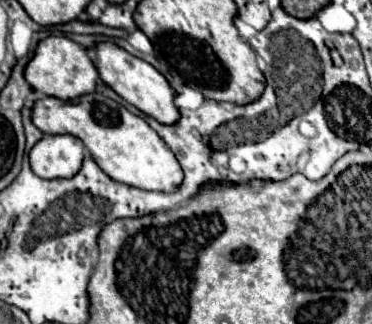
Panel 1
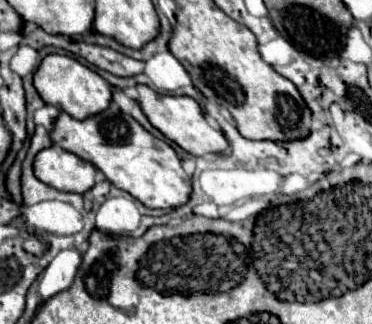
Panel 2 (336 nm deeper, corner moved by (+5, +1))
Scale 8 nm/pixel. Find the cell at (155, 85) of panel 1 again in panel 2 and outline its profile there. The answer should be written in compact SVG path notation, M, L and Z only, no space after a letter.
M138 84L136 92L138 92L138 104L140 104L142 112L146 114L146 118L150 120L150 124L154 128L158 128L168 140L176 142L182 150L196 154L196 156L208 156L208 154L222 154L228 148L224 134L220 130L214 130L208 126L200 106L190 96L160 94L144 84Z

